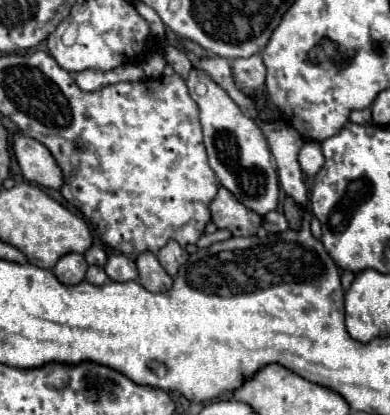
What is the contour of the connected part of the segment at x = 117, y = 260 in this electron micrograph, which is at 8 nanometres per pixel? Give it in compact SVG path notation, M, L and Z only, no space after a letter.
M111 255L107 265L105 265L105 273L113 279L113 281L135 281L139 277L135 261L125 257L125 255Z

